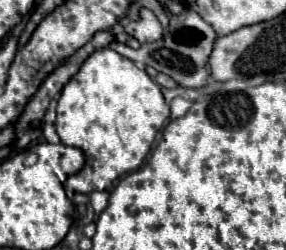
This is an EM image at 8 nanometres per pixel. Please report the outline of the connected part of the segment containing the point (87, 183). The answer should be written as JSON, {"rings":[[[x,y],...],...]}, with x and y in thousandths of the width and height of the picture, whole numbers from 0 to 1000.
{"rings":[[[357,192],[329,208],[273,280],[273,296],[224,344],[203,424],[196,424],[196,528],[217,560],[217,576],[266,584],[301,624],[301,664],[273,688],[238,704],[224,732],[231,756],[262,772],[315,776],[329,760],[378,760],[406,712],[420,712],[441,688],[476,680],[517,600],[531,592],[531,568],[552,536],[545,504],[573,504],[594,472],[594,424],[573,408],[559,344],[462,240],[420,224],[413,208],[385,192]]]}

